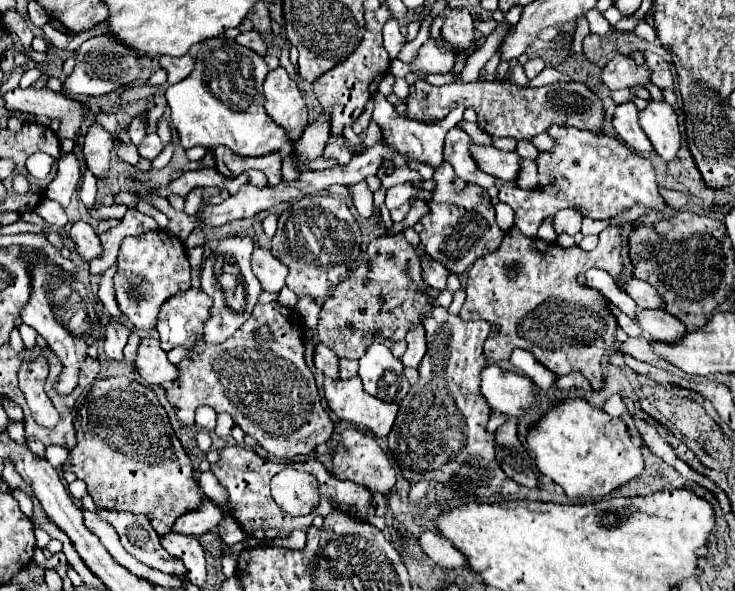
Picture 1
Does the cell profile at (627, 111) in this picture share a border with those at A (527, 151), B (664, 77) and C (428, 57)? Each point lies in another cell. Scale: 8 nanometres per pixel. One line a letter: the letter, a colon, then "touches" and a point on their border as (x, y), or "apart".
A: apart
B: apart
C: apart

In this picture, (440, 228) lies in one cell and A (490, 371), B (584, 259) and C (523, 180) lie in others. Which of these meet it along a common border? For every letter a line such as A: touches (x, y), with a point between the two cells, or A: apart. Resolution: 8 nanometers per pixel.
A: apart
B: touches (487, 253)
C: apart

